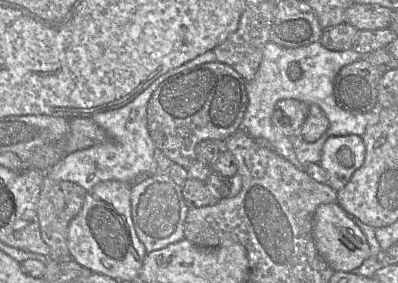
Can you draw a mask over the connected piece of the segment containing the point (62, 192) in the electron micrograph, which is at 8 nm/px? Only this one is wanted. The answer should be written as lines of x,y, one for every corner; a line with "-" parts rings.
44,174
43,185
37,203
37,216
42,239
50,248
49,259
58,262
73,260
67,245
68,226
71,220
80,212
86,194
87,191
75,183
51,179

